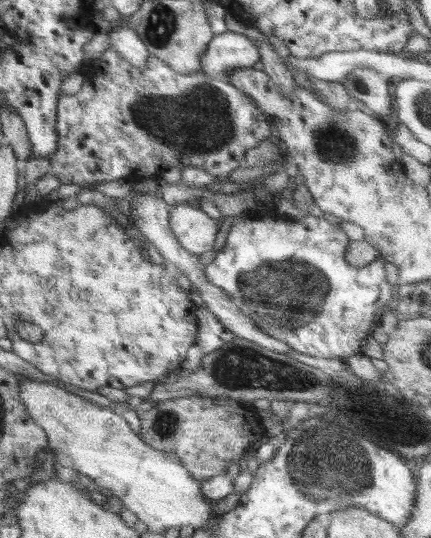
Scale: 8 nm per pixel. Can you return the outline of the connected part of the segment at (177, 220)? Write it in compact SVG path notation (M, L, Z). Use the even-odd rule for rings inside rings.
M186 202L171 206L168 211L168 224L177 241L196 256L213 248L215 235L220 228L220 223L200 207L195 208Z

